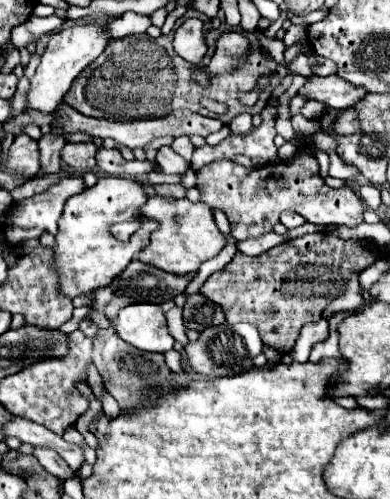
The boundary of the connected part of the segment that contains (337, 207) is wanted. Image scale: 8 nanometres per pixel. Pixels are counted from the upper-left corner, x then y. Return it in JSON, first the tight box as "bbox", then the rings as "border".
{"bbox":[198,144,364,240],"border":[[[300,144],[296,158],[290,162],[272,162],[258,168],[244,168],[230,160],[214,160],[206,168],[198,170],[198,186],[202,192],[202,202],[210,208],[222,210],[232,226],[232,238],[246,240],[258,238],[274,230],[280,214],[284,210],[298,212],[310,222],[322,226],[358,226],[362,222],[364,204],[350,186],[330,188],[318,174],[316,156],[306,152],[306,144]]]}

